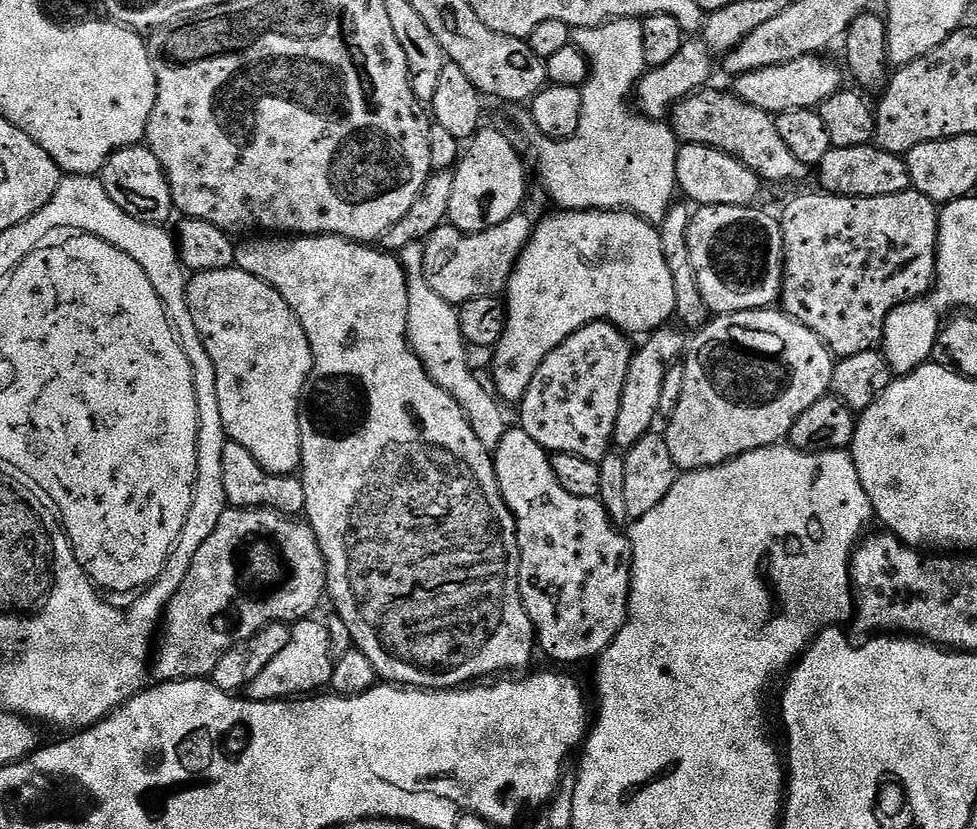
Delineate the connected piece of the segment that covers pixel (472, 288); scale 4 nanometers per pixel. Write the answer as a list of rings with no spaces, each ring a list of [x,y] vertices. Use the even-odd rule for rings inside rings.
[[[515,212],[506,222],[498,222],[498,226],[490,226],[485,232],[463,232],[445,222],[423,243],[426,282],[430,282],[431,288],[446,298],[446,302],[457,306],[470,302],[470,298],[500,296],[507,289],[510,274],[532,237],[534,220],[526,212]]]

